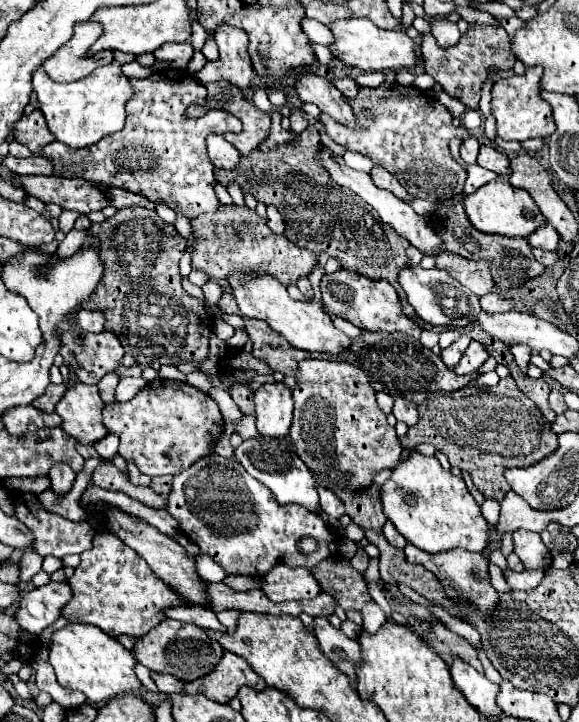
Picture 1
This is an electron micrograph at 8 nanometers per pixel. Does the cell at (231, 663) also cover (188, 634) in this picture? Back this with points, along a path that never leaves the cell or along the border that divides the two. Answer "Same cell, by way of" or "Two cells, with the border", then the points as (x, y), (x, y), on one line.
Two cells, with the border (151, 673), (174, 675), (182, 682), (192, 682), (192, 680), (197, 680), (210, 674), (222, 659), (225, 651)

